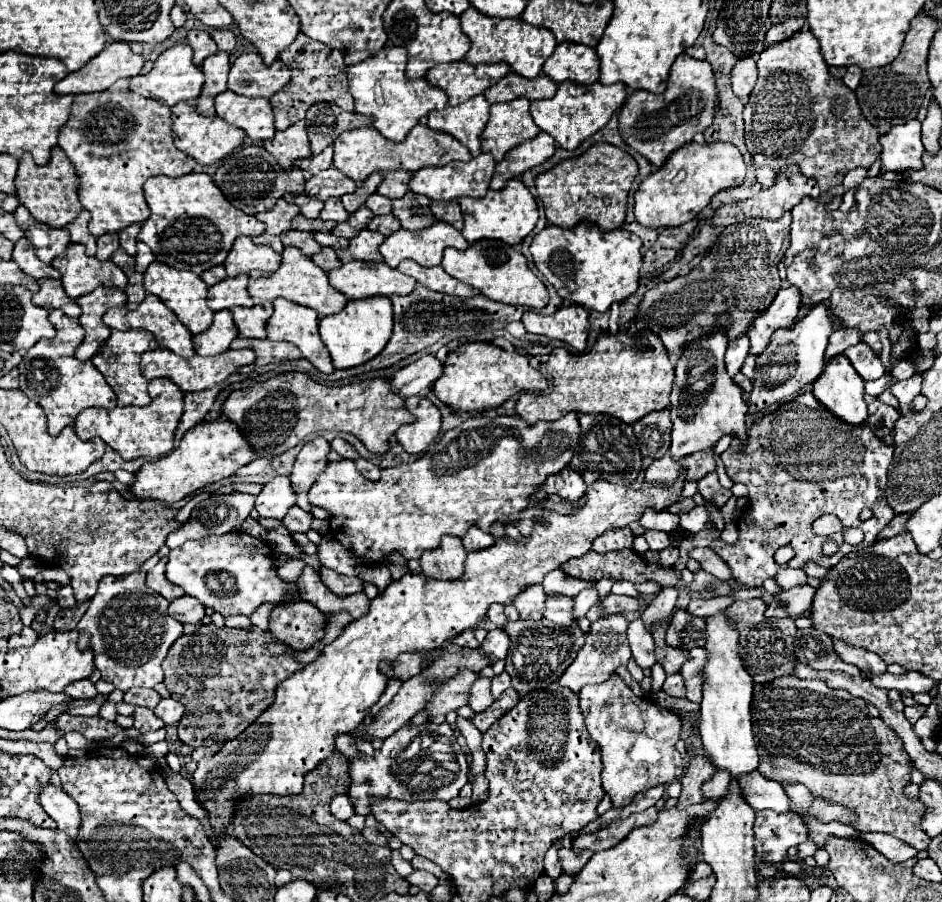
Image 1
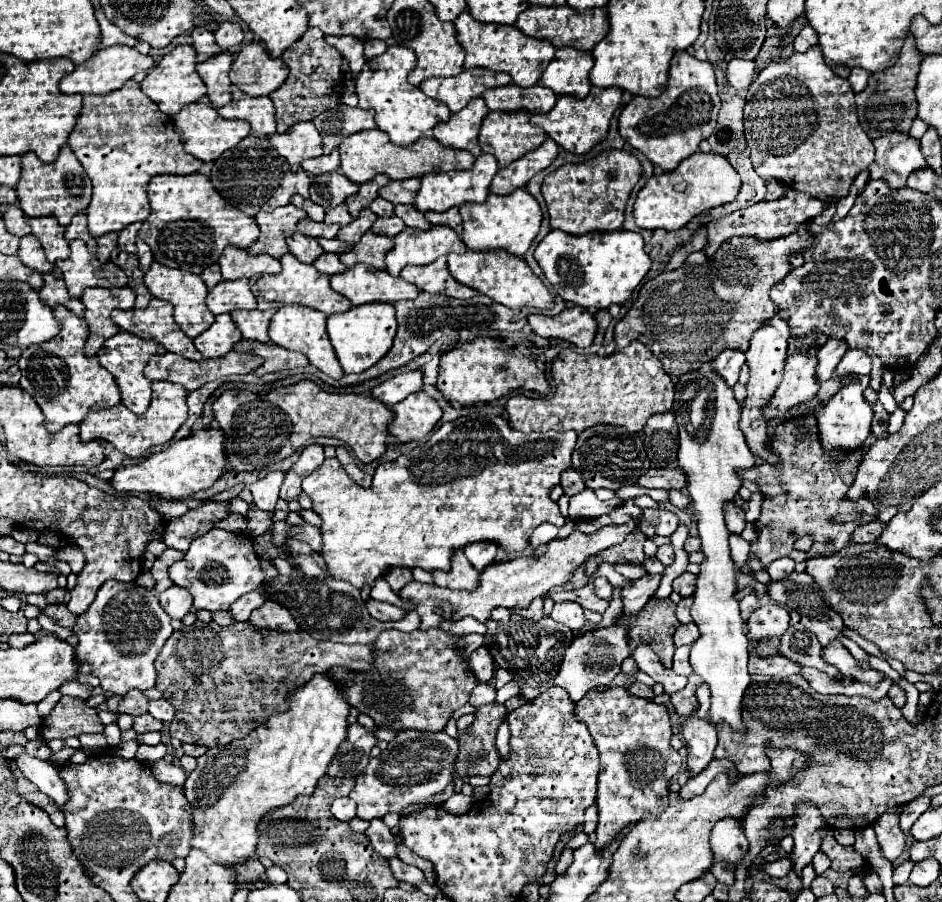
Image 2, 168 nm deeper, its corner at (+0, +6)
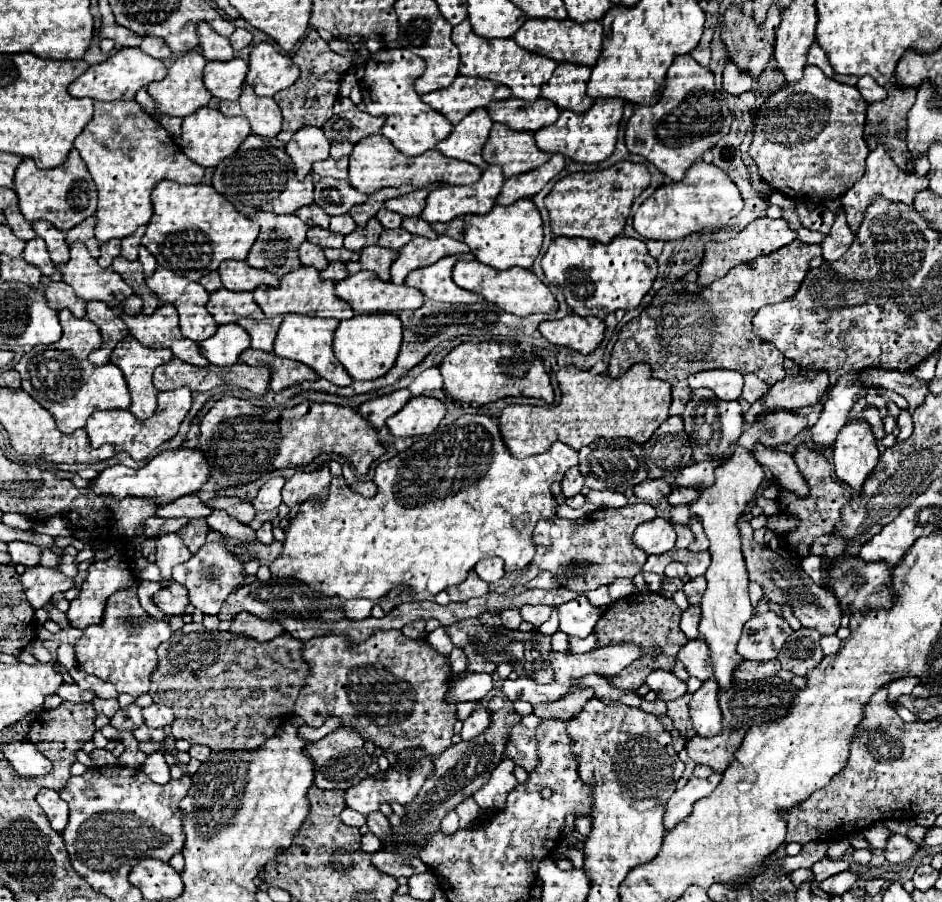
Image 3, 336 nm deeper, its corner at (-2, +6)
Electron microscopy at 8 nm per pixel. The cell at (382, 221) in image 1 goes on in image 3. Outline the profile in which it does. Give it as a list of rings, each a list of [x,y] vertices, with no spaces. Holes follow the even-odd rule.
[[[403,227],[399,229],[385,229],[379,237],[379,245],[381,247],[391,247],[391,249],[401,249],[407,241],[411,241],[413,235],[409,231],[405,231]]]

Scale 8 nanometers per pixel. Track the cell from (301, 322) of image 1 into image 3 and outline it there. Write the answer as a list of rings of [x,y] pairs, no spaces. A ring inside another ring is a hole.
[[[283,315],[283,323],[277,331],[275,337],[275,355],[285,357],[285,359],[295,359],[299,363],[305,363],[307,367],[311,367],[319,377],[345,387],[351,385],[353,379],[349,377],[349,373],[345,371],[345,367],[337,361],[335,353],[333,353],[333,331],[337,327],[337,319],[319,319],[319,317],[309,317],[309,315]]]

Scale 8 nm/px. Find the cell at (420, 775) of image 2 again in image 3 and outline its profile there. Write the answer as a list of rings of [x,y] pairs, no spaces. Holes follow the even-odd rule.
[[[411,747],[411,749],[403,749],[401,753],[397,753],[397,765],[389,767],[383,773],[383,779],[377,779],[377,775],[369,775],[365,779],[361,779],[361,783],[357,783],[355,787],[347,789],[345,793],[345,803],[347,807],[369,815],[373,811],[379,811],[379,807],[383,803],[401,803],[407,805],[411,803],[411,799],[415,799],[415,795],[419,793],[419,789],[423,787],[423,783],[435,773],[435,765],[433,765],[433,757],[427,755],[427,751],[423,751],[423,747]]]

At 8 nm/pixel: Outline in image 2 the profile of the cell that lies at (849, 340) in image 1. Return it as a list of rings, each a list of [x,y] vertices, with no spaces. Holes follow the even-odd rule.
[[[829,339],[819,351],[817,351],[817,371],[815,371],[815,377],[817,381],[827,381],[837,363],[841,361],[841,355],[845,355],[847,347],[845,347],[845,341],[839,341],[839,339]]]

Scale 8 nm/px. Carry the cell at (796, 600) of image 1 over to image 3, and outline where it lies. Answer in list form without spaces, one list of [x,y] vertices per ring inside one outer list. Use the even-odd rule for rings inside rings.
[[[775,611],[753,615],[743,627],[737,651],[739,655],[743,655],[743,659],[753,661],[775,659],[785,639],[791,635],[791,631],[793,629],[789,627],[789,623]]]

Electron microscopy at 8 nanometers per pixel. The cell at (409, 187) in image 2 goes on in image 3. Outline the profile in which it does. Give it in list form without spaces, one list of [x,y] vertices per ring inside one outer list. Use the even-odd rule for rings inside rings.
[[[419,189],[419,191],[407,193],[407,195],[401,195],[401,197],[395,197],[395,199],[387,199],[385,207],[389,211],[399,213],[399,215],[419,215],[425,207],[427,193],[429,193],[427,189]]]

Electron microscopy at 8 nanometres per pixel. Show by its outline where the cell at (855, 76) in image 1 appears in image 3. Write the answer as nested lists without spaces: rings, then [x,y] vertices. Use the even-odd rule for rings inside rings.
[[[861,77],[859,83],[857,83],[857,89],[861,91],[863,99],[869,101],[869,103],[871,101],[881,101],[887,95],[887,89],[881,87],[881,85],[877,85],[875,79],[871,79],[871,77]]]

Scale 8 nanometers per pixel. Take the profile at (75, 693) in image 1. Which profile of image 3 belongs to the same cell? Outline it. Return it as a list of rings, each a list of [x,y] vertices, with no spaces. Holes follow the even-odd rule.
[[[63,683],[63,687],[59,687],[57,695],[63,701],[73,701],[73,703],[85,703],[95,697],[93,691],[83,691],[83,689],[79,689],[77,683]]]

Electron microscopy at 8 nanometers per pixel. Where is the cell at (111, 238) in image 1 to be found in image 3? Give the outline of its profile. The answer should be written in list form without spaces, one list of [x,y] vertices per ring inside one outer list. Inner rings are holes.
[[[111,239],[107,243],[101,245],[101,257],[99,257],[99,265],[101,267],[111,267],[111,261],[119,255],[121,251],[121,241],[119,239]]]

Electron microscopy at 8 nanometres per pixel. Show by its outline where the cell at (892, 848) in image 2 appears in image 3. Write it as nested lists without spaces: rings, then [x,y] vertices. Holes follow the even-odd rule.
[[[877,821],[877,823],[869,825],[869,827],[863,831],[863,835],[865,835],[865,839],[871,843],[871,847],[883,849],[883,847],[887,847],[887,841],[889,841],[891,831],[885,827],[883,821]]]

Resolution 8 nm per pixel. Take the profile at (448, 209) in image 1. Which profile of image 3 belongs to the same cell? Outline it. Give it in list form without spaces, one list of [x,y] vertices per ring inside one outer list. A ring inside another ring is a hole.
[[[455,217],[455,219],[451,219],[451,221],[447,221],[447,223],[433,223],[431,225],[437,233],[447,233],[447,235],[451,235],[453,239],[463,239],[463,219],[461,217]]]

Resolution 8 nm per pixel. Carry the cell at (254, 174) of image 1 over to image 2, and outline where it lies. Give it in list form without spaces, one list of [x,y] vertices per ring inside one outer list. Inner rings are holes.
[[[233,147],[225,151],[213,163],[211,183],[227,203],[241,209],[249,217],[253,217],[259,211],[273,211],[277,207],[289,205],[293,195],[309,199],[309,187],[311,187],[311,179],[303,169],[293,173],[289,169],[289,163],[285,163],[285,159],[277,155],[275,149],[255,149],[255,147],[249,149]]]

